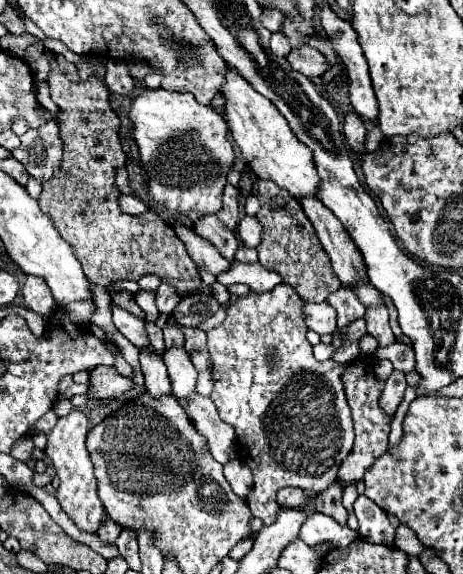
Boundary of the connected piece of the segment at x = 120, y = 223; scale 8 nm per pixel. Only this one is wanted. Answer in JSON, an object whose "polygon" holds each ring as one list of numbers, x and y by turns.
{"polygon":[[53,62,49,86,51,100,59,106,59,136,63,140,63,162,53,172,53,176,43,182,39,206,47,216,53,218,59,234,75,248,87,280,93,284,107,286,113,280,139,280,143,274,155,272,157,276,163,276,165,282,171,282,181,296,197,292,201,288,197,266,189,258,183,242,175,236,173,228,163,222,153,210,141,216,131,216,119,208,121,192,115,186,115,170,125,164,125,154,117,138,119,118,109,104,109,94,105,86,97,78,77,84,69,82,57,68,57,62]]}

